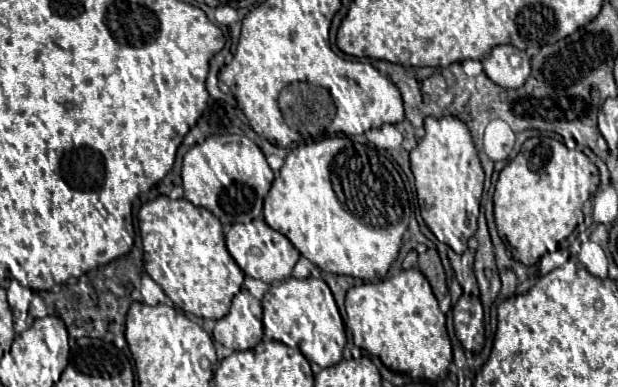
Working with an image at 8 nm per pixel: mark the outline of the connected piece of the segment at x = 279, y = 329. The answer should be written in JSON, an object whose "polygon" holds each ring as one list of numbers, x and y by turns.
{"polygon":[[295,279,271,283,263,301,263,331,269,339,281,341,289,347,299,349,307,361,317,363,319,367,337,365,343,357,345,347,345,327,331,295,329,285,323,279]]}

